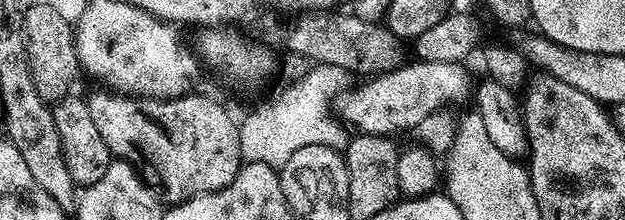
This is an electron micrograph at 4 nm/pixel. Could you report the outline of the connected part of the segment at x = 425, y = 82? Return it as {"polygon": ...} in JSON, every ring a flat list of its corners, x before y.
{"polygon":[[419,60,412,61,410,66,402,66,398,70,394,68,387,72,381,73,381,78,372,76,369,82,364,82,361,86,353,85,351,88,337,96,334,103,334,114,344,126,351,128,357,135,378,134,381,136,397,136,403,130,408,132,415,131,426,116,435,113,436,110,443,110,448,107,456,108,459,102,464,102,473,97,474,81,468,75,467,65,458,62,422,62]]}

